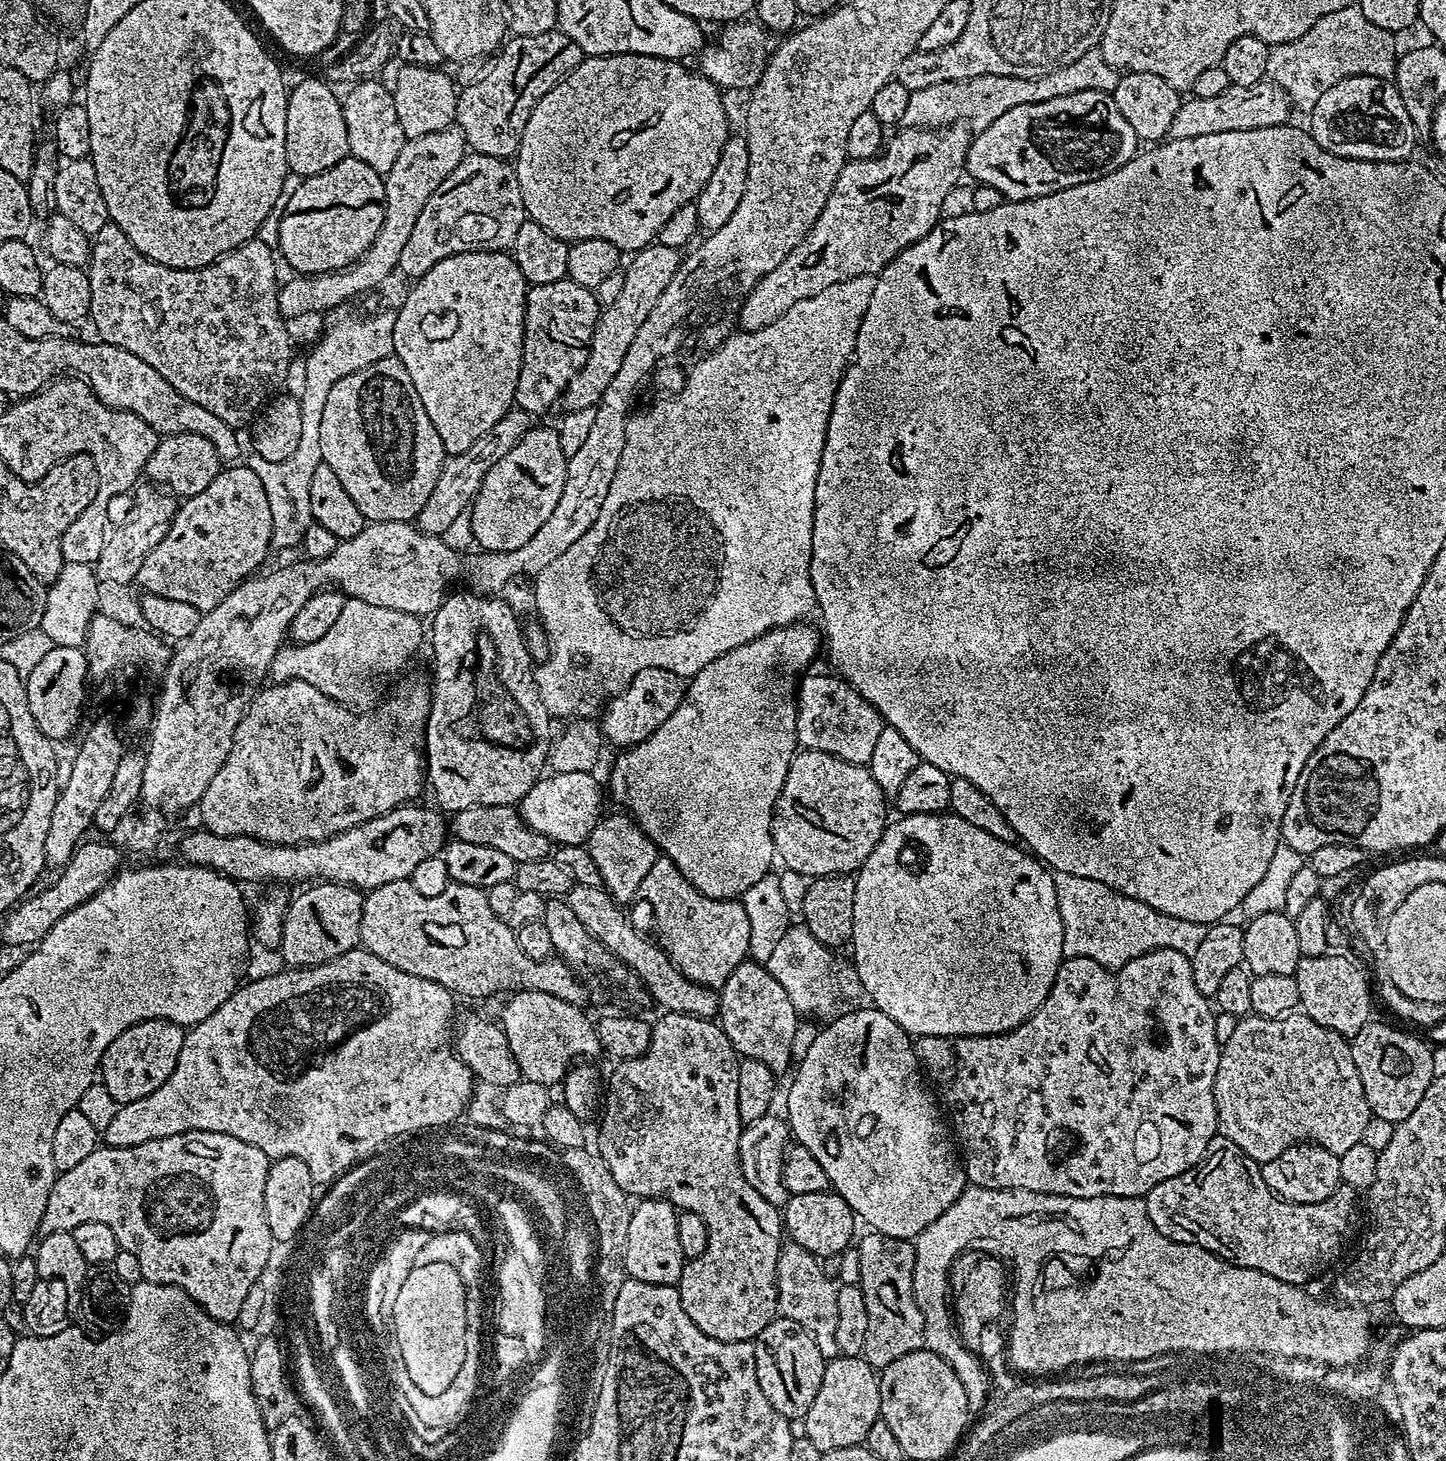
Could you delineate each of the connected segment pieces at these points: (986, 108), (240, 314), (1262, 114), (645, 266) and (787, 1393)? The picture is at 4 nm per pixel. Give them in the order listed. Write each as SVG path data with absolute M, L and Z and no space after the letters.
M1099 47L1091 48L1078 62L1070 62L1070 66L1062 66L1062 70L1054 70L1054 74L1042 74L1042 78L1018 78L1017 76L983 76L970 78L962 82L942 82L938 86L926 86L926 90L918 90L910 94L910 103L906 105L904 128L949 128L951 124L967 126L973 133L986 130L990 122L1002 118L1006 110L1014 110L1014 106L1026 106L1030 102L1046 102L1050 98L1062 98L1070 94L1078 94L1078 90L1098 90L1109 94L1118 86L1121 73L1100 52Z
M114 223L102 226L91 241L92 253L86 265L90 278L88 316L100 335L97 337L105 344L130 350L130 354L154 366L182 398L198 402L198 406L210 410L210 414L222 418L231 428L240 430L251 425L257 413L287 381L288 368L294 359L292 336L284 325L286 317L280 312L281 281L276 280L278 256L273 245L258 238L247 240L204 268L171 268L134 250L134 242Z
M1262 79L1254 86L1234 86L1229 84L1222 94L1214 98L1192 96L1180 105L1174 122L1170 122L1168 136L1174 140L1182 138L1202 138L1202 134L1226 134L1226 130L1258 130L1266 126L1289 123L1290 101L1276 84Z
M653 242L647 248L641 248L629 259L632 261L629 262L628 268L626 264L623 269L622 291L618 293L616 301L610 302L601 311L586 362L564 391L562 408L565 413L595 408L602 394L606 394L610 382L622 367L626 350L630 350L630 344L634 342L638 328L646 322L646 318L657 305L658 298L662 298L662 292L666 290L666 286L670 286L670 278L674 278L681 259L681 253L677 249L662 246L659 242Z
M777 1315L756 1336L756 1369L758 1370L758 1386L762 1386L762 1394L770 1398L770 1406L778 1410L778 1414L789 1418L803 1418L814 1403L818 1394L818 1386L822 1386L822 1374L826 1363L822 1350L818 1350L818 1342L798 1322Z

